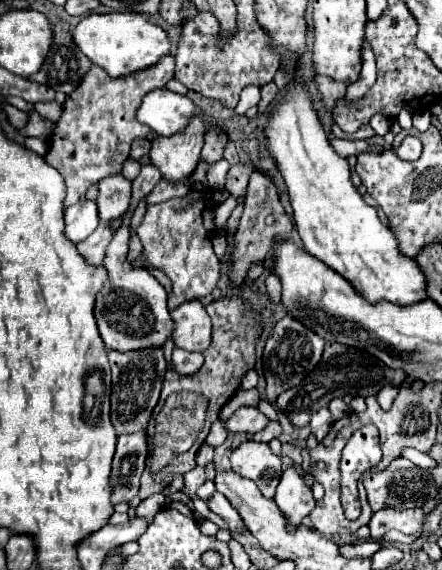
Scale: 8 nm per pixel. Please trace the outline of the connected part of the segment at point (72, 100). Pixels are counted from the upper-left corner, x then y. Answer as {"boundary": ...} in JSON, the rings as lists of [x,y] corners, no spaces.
{"boundary":[[[166,55],[158,67],[130,75],[130,79],[110,79],[106,71],[92,65],[82,77],[78,87],[66,95],[62,115],[52,129],[52,137],[46,141],[48,151],[44,161],[60,171],[66,183],[64,207],[78,203],[88,187],[110,173],[120,173],[122,163],[128,159],[130,143],[138,137],[146,137],[148,127],[136,119],[136,109],[142,97],[154,89],[166,87],[174,77],[174,57]]]}

